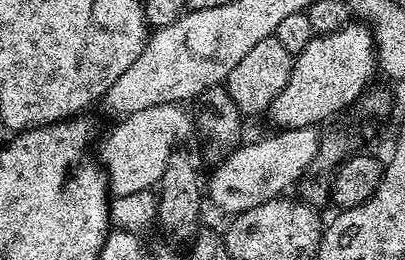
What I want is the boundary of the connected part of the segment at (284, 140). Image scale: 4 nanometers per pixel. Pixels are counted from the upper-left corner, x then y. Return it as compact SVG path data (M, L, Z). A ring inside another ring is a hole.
M315 126L290 130L277 129L269 138L260 138L257 142L245 141L235 147L216 166L216 171L206 178L206 198L228 216L246 212L250 208L258 208L258 204L266 204L266 200L279 198L304 174L304 169L313 161L317 161L321 131Z

